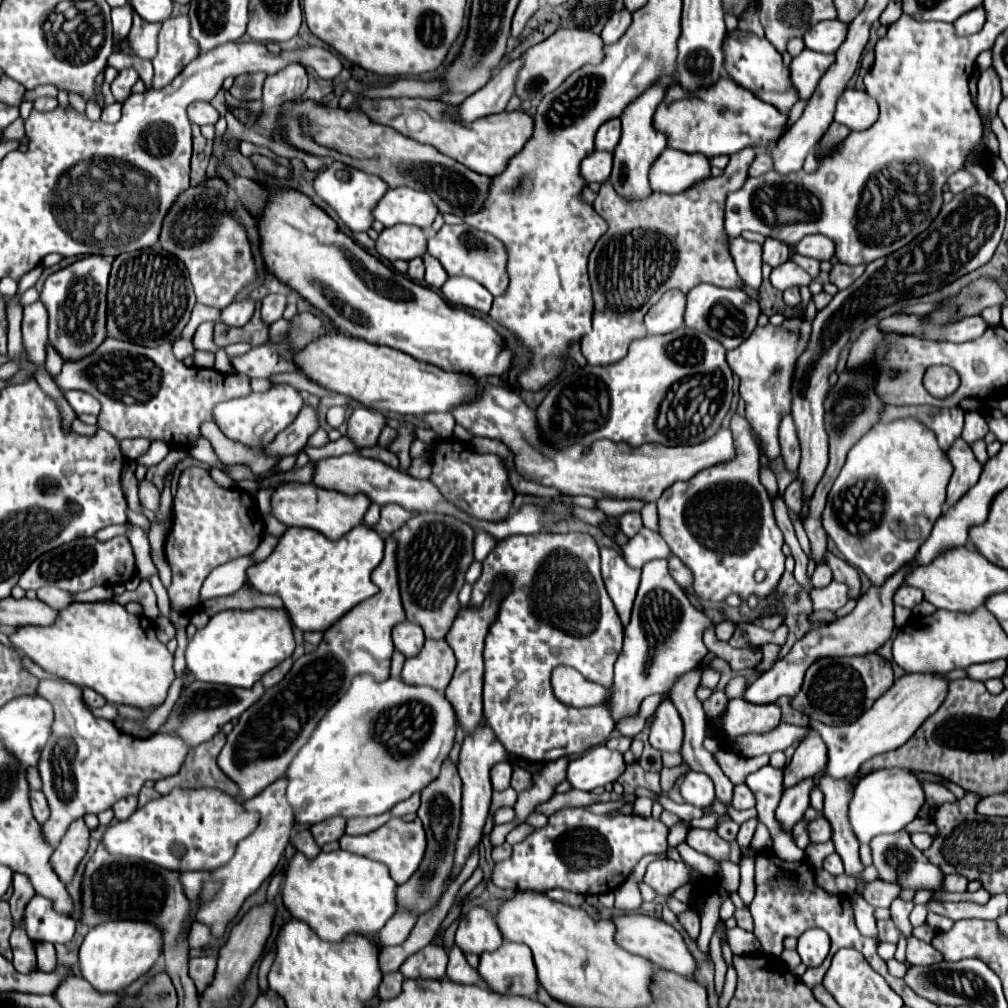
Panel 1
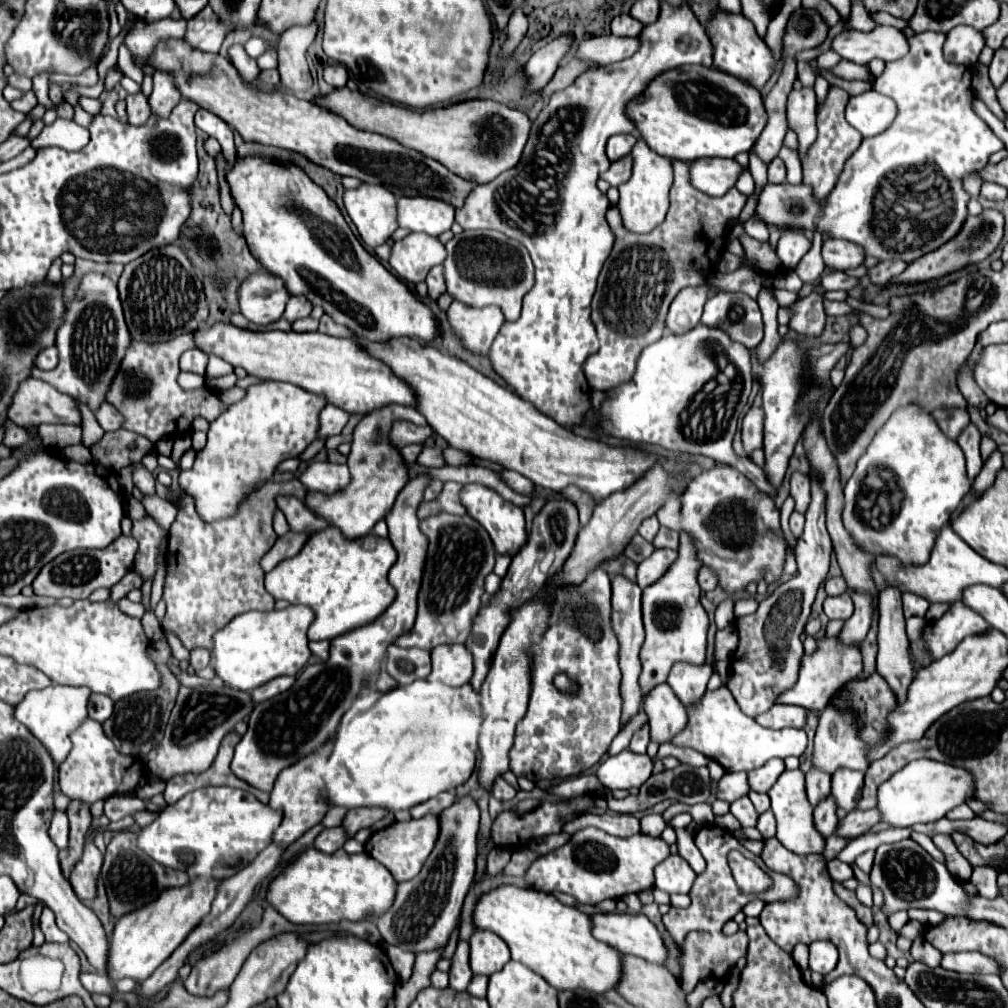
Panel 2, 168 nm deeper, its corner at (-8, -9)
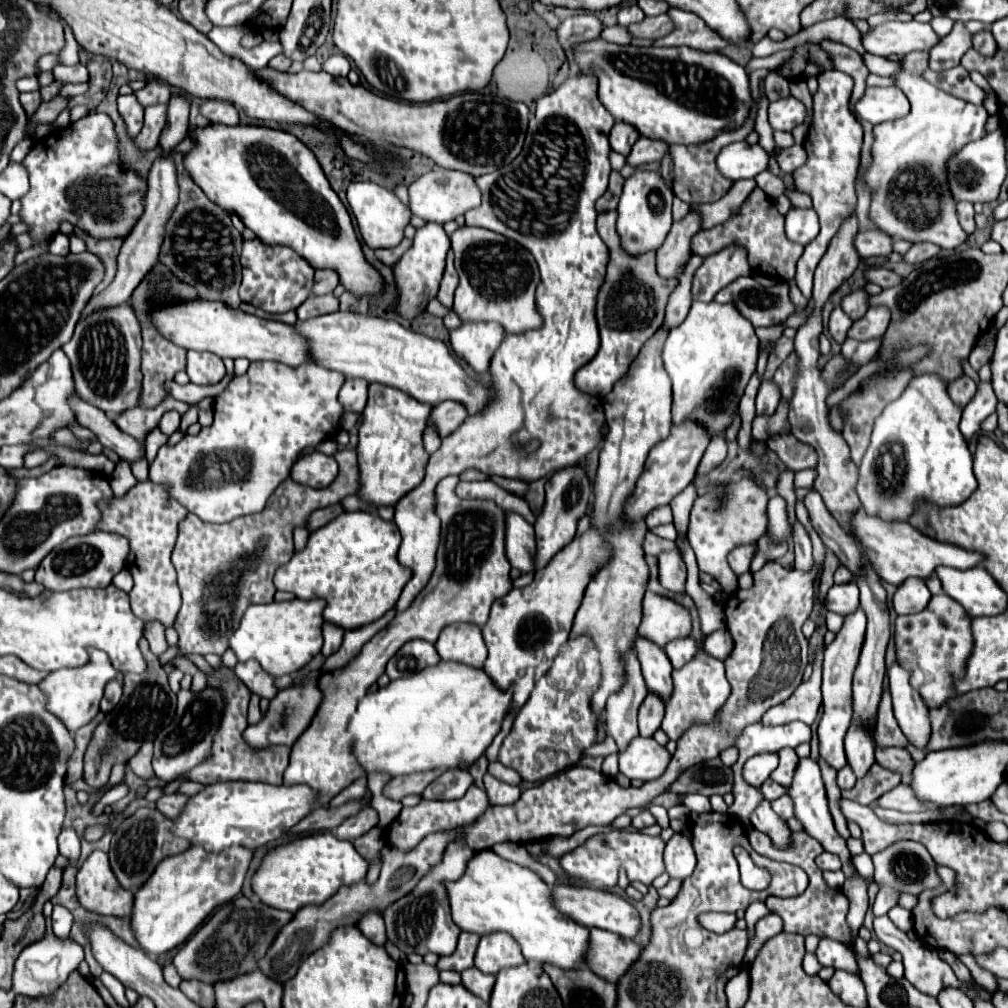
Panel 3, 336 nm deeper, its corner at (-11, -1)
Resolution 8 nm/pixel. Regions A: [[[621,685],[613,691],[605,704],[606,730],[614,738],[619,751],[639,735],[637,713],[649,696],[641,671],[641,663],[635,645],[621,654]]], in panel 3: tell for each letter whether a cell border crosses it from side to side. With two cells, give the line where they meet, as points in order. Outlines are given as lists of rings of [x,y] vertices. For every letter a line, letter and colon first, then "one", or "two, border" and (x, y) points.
A: one

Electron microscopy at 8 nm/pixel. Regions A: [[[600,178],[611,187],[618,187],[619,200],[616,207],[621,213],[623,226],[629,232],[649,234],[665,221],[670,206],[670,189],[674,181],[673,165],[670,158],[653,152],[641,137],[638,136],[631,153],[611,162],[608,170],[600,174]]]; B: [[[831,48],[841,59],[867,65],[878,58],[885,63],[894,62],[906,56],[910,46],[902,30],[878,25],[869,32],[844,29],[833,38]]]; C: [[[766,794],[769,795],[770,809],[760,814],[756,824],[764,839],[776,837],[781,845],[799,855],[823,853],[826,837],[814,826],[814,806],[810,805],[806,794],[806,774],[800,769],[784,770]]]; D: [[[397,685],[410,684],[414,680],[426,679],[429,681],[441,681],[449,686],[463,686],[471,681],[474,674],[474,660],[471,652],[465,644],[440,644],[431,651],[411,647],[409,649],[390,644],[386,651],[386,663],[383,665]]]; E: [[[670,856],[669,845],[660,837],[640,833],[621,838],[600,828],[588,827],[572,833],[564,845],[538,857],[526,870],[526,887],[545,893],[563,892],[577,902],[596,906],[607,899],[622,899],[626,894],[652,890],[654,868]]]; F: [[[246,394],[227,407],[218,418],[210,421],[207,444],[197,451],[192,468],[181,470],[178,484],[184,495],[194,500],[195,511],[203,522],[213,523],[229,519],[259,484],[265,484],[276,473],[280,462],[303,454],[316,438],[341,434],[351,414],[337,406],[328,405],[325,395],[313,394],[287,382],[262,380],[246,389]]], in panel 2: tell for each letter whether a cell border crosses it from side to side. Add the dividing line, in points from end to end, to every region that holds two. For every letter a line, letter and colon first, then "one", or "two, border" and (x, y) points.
A: two, border (629, 153), (633, 158), (631, 175), (618, 187)
B: one
C: two, border (770, 809), (775, 819), (776, 836)
D: two, border (430, 651), (431, 670), (425, 678)
E: one
F: two, border (327, 405), (319, 412), (318, 437)

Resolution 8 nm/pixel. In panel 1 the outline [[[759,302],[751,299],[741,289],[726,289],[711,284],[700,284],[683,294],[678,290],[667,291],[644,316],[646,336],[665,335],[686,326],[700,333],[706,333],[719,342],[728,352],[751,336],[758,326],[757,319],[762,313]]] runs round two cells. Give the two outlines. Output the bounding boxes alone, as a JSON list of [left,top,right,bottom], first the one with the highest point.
[[684,284,762,352],[644,291,686,336]]

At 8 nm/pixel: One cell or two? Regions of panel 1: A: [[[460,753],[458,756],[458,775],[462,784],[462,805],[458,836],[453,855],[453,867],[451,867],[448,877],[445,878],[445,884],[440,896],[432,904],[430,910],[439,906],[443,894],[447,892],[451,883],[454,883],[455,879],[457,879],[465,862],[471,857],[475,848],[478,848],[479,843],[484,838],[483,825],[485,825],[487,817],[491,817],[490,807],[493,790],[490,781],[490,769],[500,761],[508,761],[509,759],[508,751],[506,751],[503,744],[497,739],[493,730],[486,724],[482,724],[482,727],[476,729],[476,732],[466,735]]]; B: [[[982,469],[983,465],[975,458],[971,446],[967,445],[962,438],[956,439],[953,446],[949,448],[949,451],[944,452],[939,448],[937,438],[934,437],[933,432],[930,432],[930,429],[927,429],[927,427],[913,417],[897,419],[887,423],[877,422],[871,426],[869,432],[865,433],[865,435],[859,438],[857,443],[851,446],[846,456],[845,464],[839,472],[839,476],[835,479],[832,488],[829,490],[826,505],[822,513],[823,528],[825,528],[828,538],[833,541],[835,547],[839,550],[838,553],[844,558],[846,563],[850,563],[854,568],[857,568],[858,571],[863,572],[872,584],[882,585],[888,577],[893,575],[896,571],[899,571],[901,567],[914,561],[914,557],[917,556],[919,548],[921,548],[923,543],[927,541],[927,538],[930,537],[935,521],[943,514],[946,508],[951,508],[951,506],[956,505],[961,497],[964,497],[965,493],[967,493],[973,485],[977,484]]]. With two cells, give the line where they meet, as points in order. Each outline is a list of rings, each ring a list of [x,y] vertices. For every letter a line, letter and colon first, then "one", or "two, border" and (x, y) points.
A: one
B: two, border (946, 452), (945, 454), (952, 470), (945, 489), (943, 504), (945, 508)

